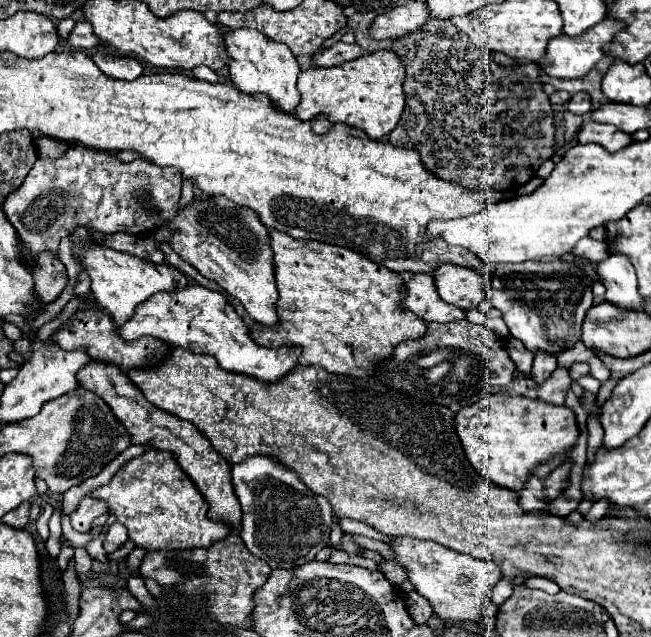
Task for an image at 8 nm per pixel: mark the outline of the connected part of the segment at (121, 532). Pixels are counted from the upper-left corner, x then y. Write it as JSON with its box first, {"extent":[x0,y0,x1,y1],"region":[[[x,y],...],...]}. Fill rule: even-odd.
{"extent":[104,522,128,554],"region":[[[114,522],[110,528],[108,528],[108,534],[106,534],[106,540],[104,540],[104,550],[110,554],[114,550],[118,550],[128,538],[128,532],[124,526],[120,526],[118,522]]]}

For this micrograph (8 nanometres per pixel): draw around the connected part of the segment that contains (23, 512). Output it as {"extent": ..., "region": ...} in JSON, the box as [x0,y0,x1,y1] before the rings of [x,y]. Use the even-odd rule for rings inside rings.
{"extent":[2,502,30,528],"region":[[[24,502],[18,508],[14,508],[12,512],[4,514],[2,522],[12,528],[24,528],[28,524],[28,512],[30,512],[30,502]]]}

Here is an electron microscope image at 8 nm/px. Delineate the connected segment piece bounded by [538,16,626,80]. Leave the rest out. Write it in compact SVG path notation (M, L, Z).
M604 18L600 24L592 26L588 32L580 34L580 36L556 36L548 42L546 54L538 60L538 66L542 72L554 76L554 78L564 78L564 80L572 80L572 78L580 78L586 72L590 72L596 62L604 56L604 48L608 42L612 42L612 38L616 36L616 32L622 32L622 28L626 28L626 24L622 24L622 20L616 18Z

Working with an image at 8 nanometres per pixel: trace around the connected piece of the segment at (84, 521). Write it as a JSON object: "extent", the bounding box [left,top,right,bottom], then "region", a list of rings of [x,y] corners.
{"extent":[70,494,108,532],"region":[[[86,494],[80,500],[78,508],[70,514],[72,528],[78,532],[88,532],[92,528],[92,522],[102,514],[108,514],[108,504],[104,504],[104,500],[96,500],[92,494]]]}

